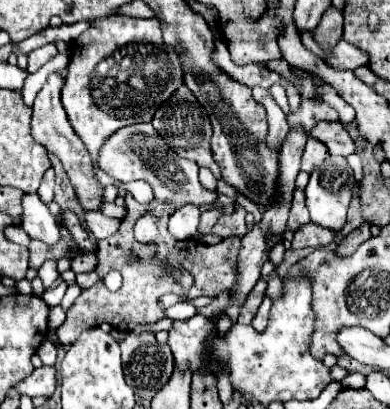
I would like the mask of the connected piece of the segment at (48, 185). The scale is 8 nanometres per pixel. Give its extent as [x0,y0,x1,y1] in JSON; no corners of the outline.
[37,167,55,205]

